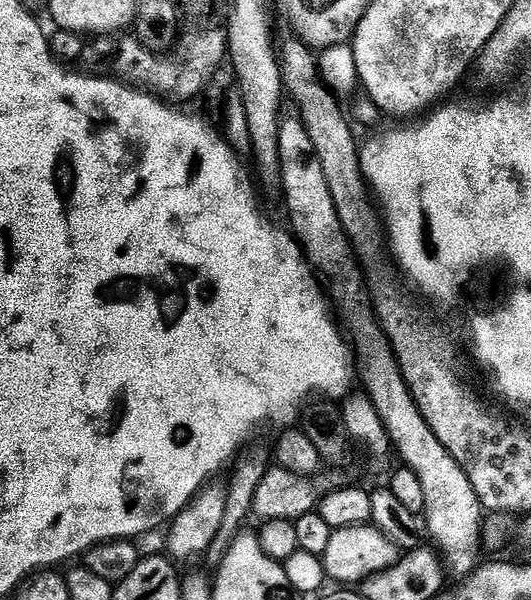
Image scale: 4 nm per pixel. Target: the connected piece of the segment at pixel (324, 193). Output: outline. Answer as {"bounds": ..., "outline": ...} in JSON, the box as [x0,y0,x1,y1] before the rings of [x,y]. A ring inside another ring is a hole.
{"bounds":[279,118,485,578],"outline":[[[293,118],[284,119],[279,128],[281,193],[287,199],[287,216],[291,219],[292,228],[290,231],[301,245],[314,271],[319,274],[324,272],[329,279],[335,280],[335,300],[339,303],[340,310],[347,315],[347,324],[352,328],[350,339],[353,341],[354,355],[358,363],[359,360],[363,363],[360,368],[358,365],[357,376],[363,379],[362,387],[366,396],[383,420],[394,451],[397,454],[399,451],[399,456],[403,459],[400,461],[411,468],[421,482],[421,491],[425,493],[422,515],[427,516],[428,534],[435,539],[434,545],[441,551],[446,567],[450,571],[452,568],[459,578],[466,578],[475,571],[481,560],[481,531],[485,523],[483,506],[465,470],[445,450],[445,446],[426,424],[421,410],[415,405],[392,347],[373,312],[371,314],[363,301],[363,288],[359,285],[358,278],[347,276],[351,262],[353,264],[352,245],[343,232],[329,183],[325,180],[322,164],[305,126],[299,118]]]}

